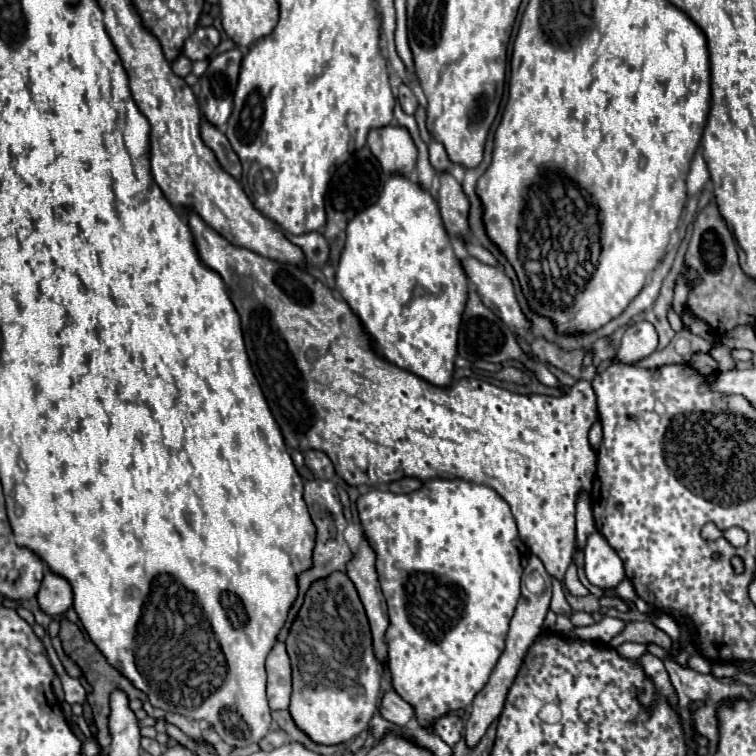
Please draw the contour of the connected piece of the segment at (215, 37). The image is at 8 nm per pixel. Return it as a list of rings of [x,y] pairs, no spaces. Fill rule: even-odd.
[[[212,26],[198,28],[184,44],[184,56],[188,56],[192,62],[196,60],[208,60],[214,52],[214,48],[220,44],[220,32]]]

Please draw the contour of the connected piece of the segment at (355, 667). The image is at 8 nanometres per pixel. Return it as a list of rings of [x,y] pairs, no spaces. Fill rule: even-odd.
[[[346,572],[312,582],[290,626],[286,650],[294,680],[290,714],[298,728],[320,744],[340,744],[368,728],[378,708],[380,662],[374,656],[364,606]]]

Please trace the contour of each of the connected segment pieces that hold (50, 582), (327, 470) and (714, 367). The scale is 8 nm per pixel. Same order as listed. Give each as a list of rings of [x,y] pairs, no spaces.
[[[52,570],[44,574],[40,592],[38,592],[40,608],[50,616],[60,616],[72,606],[72,588],[70,582]]]
[[[308,450],[304,454],[304,458],[306,458],[306,466],[312,470],[312,474],[316,478],[330,480],[334,476],[334,466],[332,466],[330,458],[324,452],[320,452],[320,450]]]
[[[694,354],[692,360],[690,360],[690,366],[698,368],[700,372],[704,374],[712,374],[712,372],[718,372],[718,364],[714,364],[714,360],[710,360],[708,354]]]

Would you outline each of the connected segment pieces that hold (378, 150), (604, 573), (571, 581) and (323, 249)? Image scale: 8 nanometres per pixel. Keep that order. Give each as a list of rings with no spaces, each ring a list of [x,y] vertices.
[[[382,126],[372,128],[368,134],[368,146],[382,164],[386,174],[402,172],[412,174],[416,166],[416,146],[410,132],[404,126]]]
[[[592,532],[588,536],[584,546],[584,556],[586,556],[586,574],[592,574],[590,582],[594,582],[598,588],[612,586],[612,580],[606,580],[612,574],[624,574],[622,560],[618,560],[618,554],[606,544],[600,532]]]
[[[570,564],[568,572],[566,572],[566,590],[572,594],[572,596],[590,596],[590,590],[580,586],[580,580],[576,576],[576,566]]]
[[[306,232],[300,236],[286,234],[286,236],[290,236],[290,240],[294,240],[294,244],[298,244],[306,252],[306,260],[310,260],[310,264],[322,266],[328,260],[328,242],[320,232]]]

